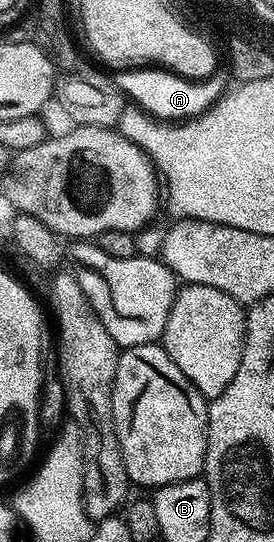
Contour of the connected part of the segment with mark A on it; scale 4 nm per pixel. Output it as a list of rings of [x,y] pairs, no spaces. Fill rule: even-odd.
[[[154,59],[117,64],[110,72],[115,79],[114,87],[130,101],[131,109],[140,111],[144,119],[151,120],[152,124],[165,129],[192,127],[223,104],[225,60],[213,64],[211,73],[204,76],[191,76],[191,72],[179,72],[179,68],[171,68],[171,64],[163,64],[162,60]]]

